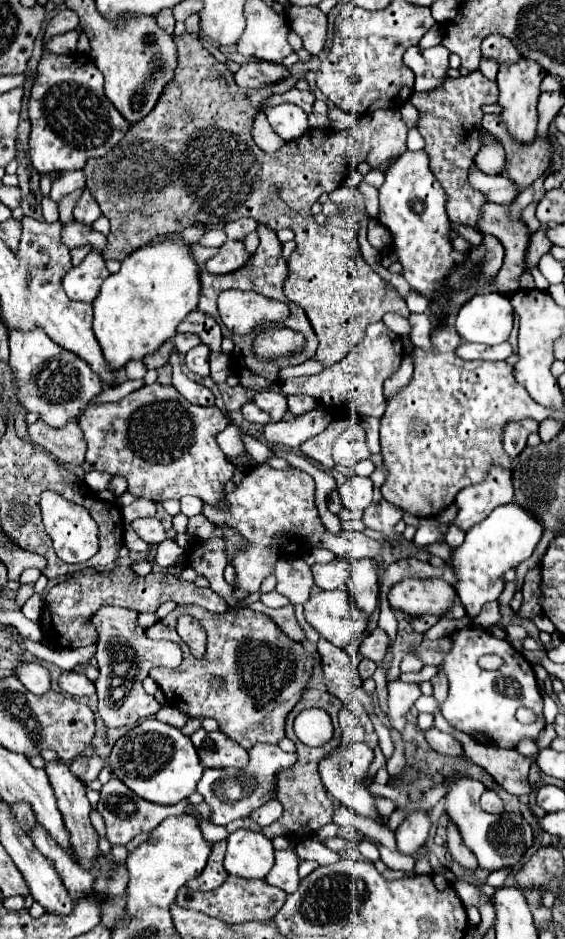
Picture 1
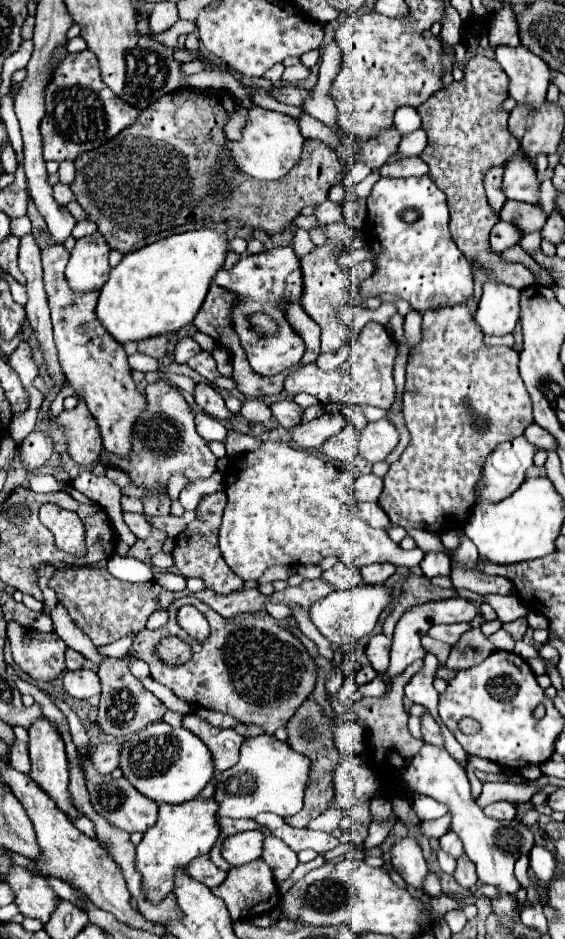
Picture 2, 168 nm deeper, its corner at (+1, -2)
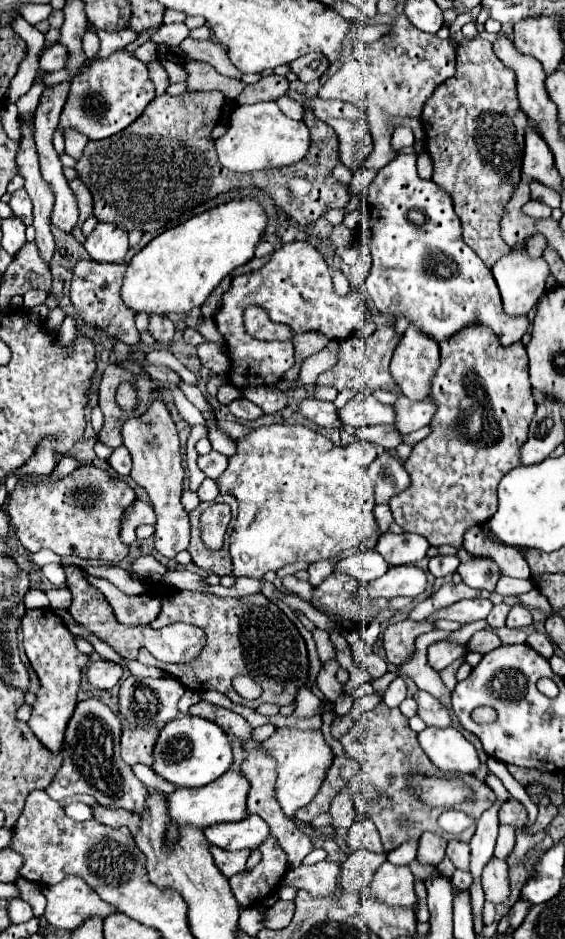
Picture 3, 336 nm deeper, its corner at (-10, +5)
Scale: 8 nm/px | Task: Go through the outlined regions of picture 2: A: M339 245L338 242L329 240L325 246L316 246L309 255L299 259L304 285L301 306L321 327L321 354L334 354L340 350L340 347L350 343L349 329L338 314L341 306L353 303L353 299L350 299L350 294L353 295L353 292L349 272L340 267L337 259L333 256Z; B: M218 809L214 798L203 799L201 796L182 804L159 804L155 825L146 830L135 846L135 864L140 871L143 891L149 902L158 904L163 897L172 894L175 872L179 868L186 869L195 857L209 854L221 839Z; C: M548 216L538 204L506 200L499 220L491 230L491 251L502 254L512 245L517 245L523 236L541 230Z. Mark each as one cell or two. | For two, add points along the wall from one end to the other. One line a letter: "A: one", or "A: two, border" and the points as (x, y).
A: one
B: one
C: two, border (499, 220), (511, 222), (523, 235)

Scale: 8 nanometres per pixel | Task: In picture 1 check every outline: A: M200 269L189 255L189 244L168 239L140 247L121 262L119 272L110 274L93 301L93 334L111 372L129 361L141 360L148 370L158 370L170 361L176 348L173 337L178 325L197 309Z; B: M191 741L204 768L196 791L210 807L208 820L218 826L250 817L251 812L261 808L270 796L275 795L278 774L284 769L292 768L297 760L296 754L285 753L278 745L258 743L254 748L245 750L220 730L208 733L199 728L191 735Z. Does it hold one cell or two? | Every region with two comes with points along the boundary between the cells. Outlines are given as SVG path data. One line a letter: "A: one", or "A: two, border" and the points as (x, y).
A: two, border (171, 340), (165, 340), (142, 360)
B: two, border (248, 750), (248, 763), (244, 767), (204, 768)

